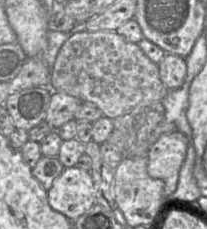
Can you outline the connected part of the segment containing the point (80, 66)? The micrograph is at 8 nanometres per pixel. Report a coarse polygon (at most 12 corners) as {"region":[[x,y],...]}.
{"region":[[87,30],[49,88],[115,119],[169,91],[137,43]]}

